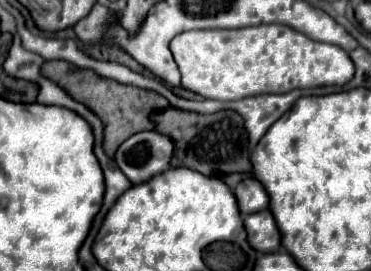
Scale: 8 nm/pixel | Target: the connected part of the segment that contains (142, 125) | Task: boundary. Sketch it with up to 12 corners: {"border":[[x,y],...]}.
{"border":[[69,61],[41,73],[105,123],[105,151],[155,129],[155,91],[99,77]]}

